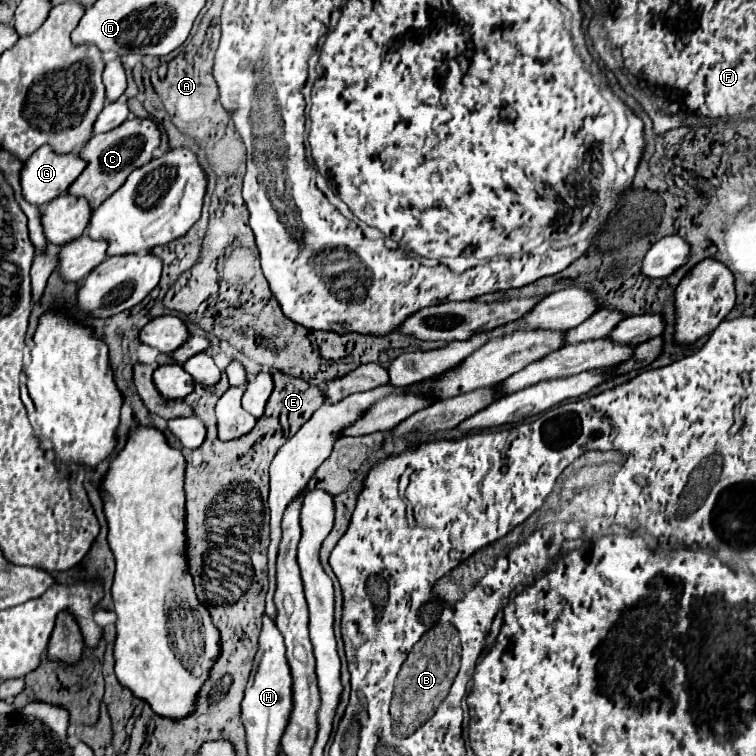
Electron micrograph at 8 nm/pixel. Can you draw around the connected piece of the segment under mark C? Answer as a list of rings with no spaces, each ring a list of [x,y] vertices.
[[[130,116],[126,122],[116,126],[106,134],[96,134],[82,148],[80,156],[88,162],[86,170],[78,176],[78,180],[68,188],[70,194],[82,196],[88,200],[92,208],[98,208],[106,198],[110,198],[128,178],[134,168],[144,166],[152,160],[152,152],[160,146],[160,130],[150,118]]]

